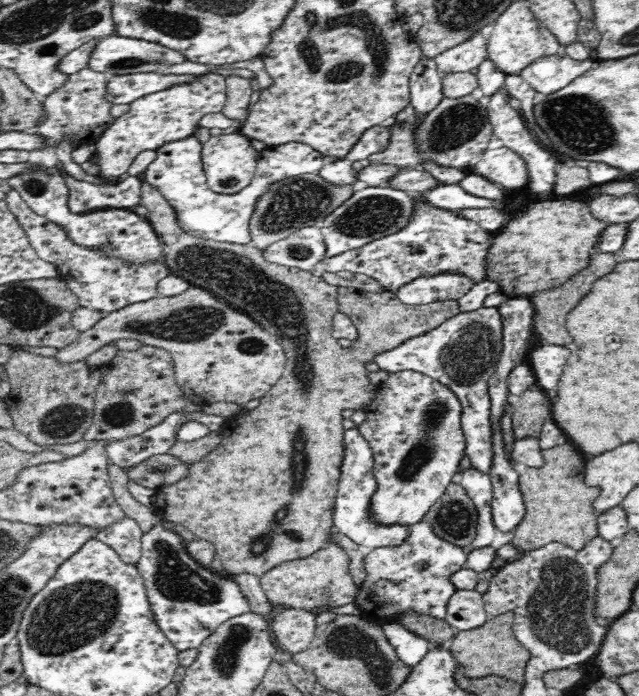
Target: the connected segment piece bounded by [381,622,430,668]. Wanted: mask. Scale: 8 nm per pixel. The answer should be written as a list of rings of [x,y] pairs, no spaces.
[[[386,622],[381,625],[386,639],[395,648],[398,660],[404,665],[414,667],[428,654],[430,642],[426,638],[413,634],[398,622]]]

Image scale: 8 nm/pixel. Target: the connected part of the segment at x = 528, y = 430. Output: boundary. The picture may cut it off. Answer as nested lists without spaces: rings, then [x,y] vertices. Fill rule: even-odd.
[[[538,386],[525,390],[515,398],[515,411],[512,413],[514,439],[539,438],[545,422],[552,421],[550,400]]]

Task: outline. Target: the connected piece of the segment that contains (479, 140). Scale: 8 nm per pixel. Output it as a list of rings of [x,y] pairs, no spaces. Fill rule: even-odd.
[[[470,94],[455,99],[442,96],[440,104],[422,118],[422,124],[411,103],[404,110],[400,110],[391,121],[394,124],[390,126],[390,145],[387,146],[386,151],[374,154],[368,160],[373,163],[398,166],[400,170],[410,168],[414,164],[423,164],[424,161],[434,161],[440,166],[468,171],[487,150],[494,136],[487,107]]]

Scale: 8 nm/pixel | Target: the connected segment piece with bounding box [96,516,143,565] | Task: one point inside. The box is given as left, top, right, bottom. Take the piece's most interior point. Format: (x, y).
(124, 536)

